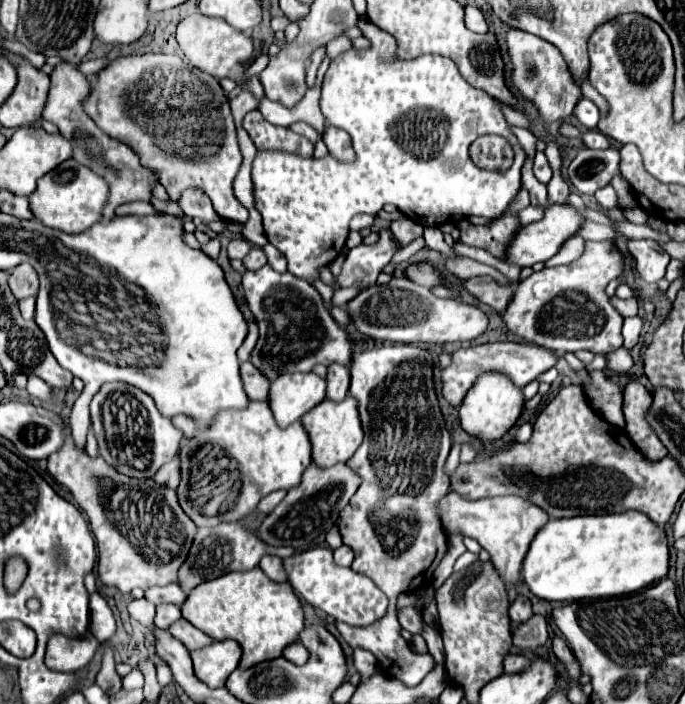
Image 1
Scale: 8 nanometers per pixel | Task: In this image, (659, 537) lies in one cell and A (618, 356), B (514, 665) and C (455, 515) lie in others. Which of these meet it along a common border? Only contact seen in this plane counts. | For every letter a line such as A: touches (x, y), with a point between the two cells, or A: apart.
A: apart
B: apart
C: touches (529, 546)

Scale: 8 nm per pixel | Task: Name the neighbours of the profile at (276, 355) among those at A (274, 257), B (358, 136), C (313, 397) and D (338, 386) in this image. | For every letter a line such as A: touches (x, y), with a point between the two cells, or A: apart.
A: touches (274, 269)
B: touches (301, 278)
C: touches (291, 372)
D: touches (339, 364)

